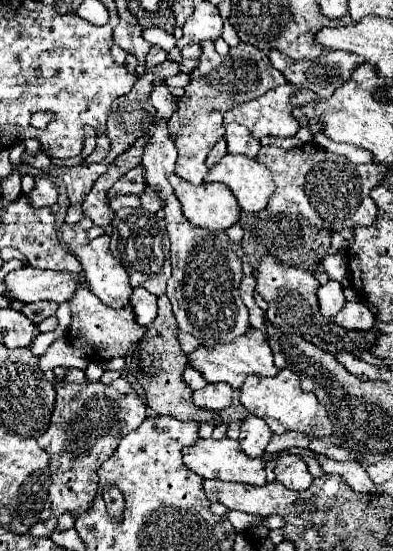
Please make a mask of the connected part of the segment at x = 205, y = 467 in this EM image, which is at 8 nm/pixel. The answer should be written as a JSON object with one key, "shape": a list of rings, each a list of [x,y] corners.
{"shape":[[[221,438],[221,440],[201,440],[189,448],[183,450],[183,462],[189,470],[193,470],[195,474],[203,476],[203,478],[215,478],[215,480],[223,480],[223,482],[243,482],[243,484],[253,484],[253,486],[261,486],[265,484],[265,468],[261,458],[247,458],[247,454],[241,450],[239,440],[231,440],[231,438]]]}

